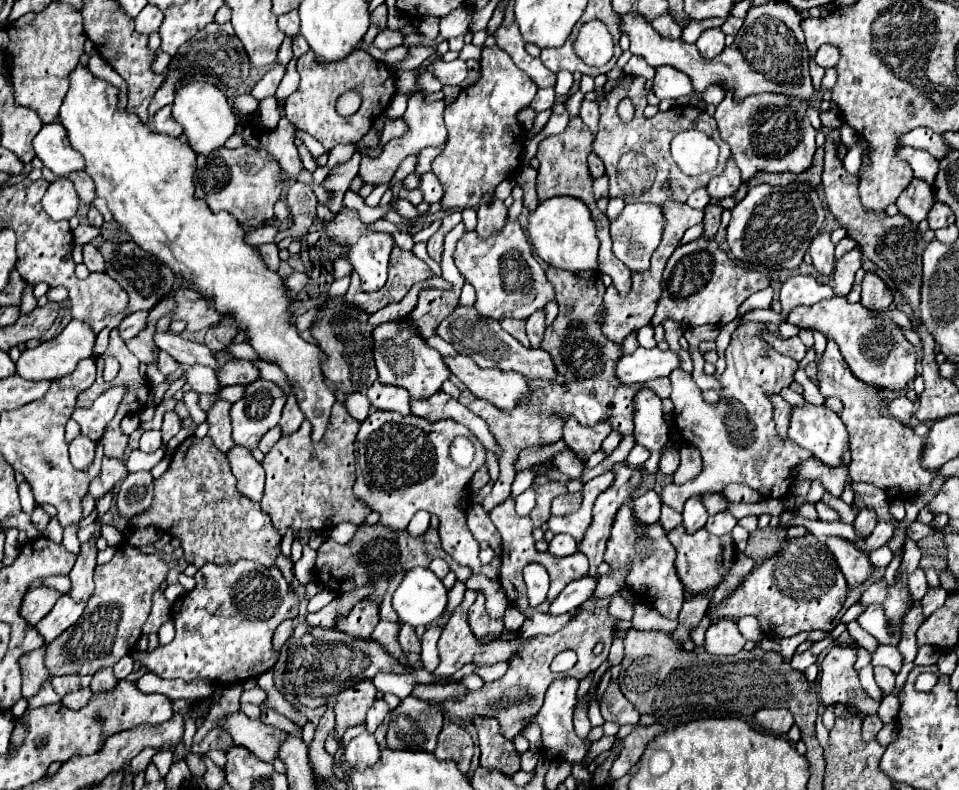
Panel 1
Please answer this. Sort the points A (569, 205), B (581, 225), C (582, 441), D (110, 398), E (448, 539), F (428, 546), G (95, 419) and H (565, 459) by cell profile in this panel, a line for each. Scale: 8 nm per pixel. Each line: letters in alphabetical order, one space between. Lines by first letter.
A B
C
D G
E
F
H

